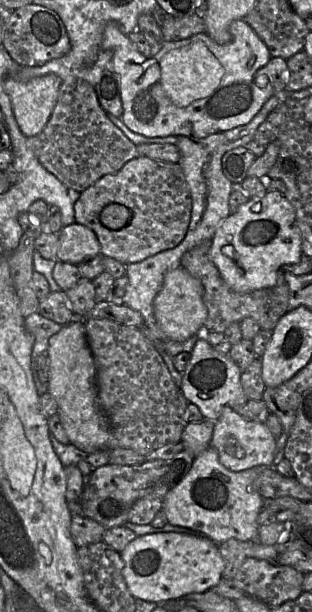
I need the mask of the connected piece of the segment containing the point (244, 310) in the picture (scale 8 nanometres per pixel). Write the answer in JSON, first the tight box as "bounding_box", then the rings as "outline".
{"bounding_box":[181,240,289,333],"outline":[[[211,240],[187,251],[181,258],[181,266],[203,285],[203,301],[208,310],[203,332],[225,333],[233,322],[241,322],[246,317],[257,321],[261,329],[273,331],[278,321],[288,312],[289,286],[285,279],[285,270],[277,271],[276,285],[248,292],[236,292],[228,287],[217,267],[210,258]]]}

